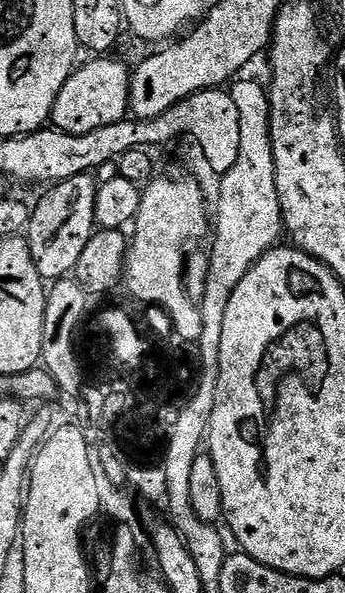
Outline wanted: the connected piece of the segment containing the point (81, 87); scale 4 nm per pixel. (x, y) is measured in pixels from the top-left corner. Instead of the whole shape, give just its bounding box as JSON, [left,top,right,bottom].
[50,57,131,135]

